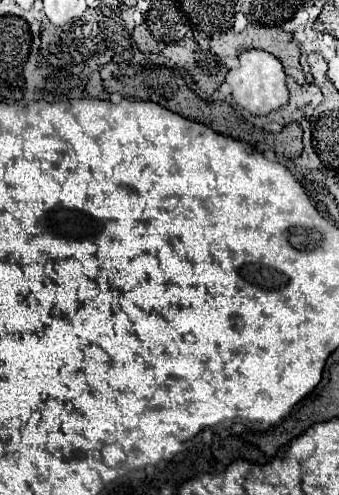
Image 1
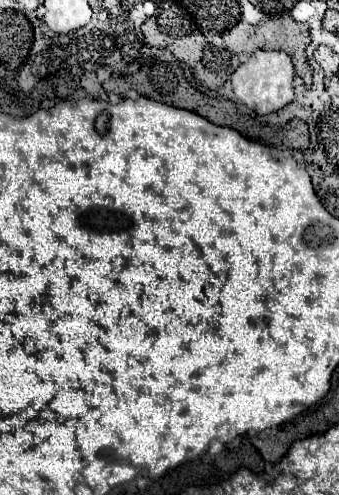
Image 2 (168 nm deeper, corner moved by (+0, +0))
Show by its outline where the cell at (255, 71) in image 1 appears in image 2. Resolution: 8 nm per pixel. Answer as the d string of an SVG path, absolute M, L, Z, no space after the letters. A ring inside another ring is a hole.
M255 51L247 63L235 69L231 81L239 101L243 101L255 113L267 115L279 111L281 107L293 101L293 77L295 77L295 67L285 51Z

